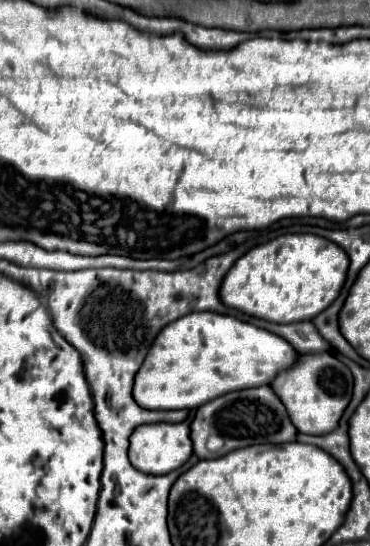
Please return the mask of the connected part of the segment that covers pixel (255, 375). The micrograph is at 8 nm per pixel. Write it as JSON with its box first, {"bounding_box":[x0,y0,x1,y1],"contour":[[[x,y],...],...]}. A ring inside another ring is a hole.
{"bounding_box":[133,313,301,409],"contour":[[[189,313],[183,319],[167,325],[155,339],[151,351],[147,353],[143,367],[135,377],[133,397],[145,409],[197,409],[219,395],[241,391],[243,387],[259,387],[261,383],[271,383],[281,371],[293,367],[301,359],[301,353],[287,343],[287,339],[255,327],[251,323],[239,321],[231,315],[221,313]]]}

